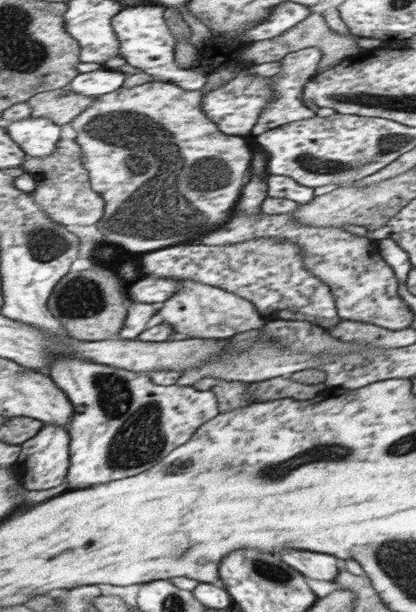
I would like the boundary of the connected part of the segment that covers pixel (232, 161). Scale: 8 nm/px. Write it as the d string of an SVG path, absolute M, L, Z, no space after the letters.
M240 60L222 63L210 74L207 87L200 91L190 92L170 82L156 81L134 88L120 86L96 97L72 120L72 127L78 132L86 130L90 138L106 144L152 154L160 164L158 172L104 222L107 242L117 246L121 252L152 252L178 243L193 242L228 222L232 206L238 200L238 188L246 184L242 178L246 176L252 152L244 138L224 134L215 121L208 120L203 110L204 93L247 69L248 66Z

